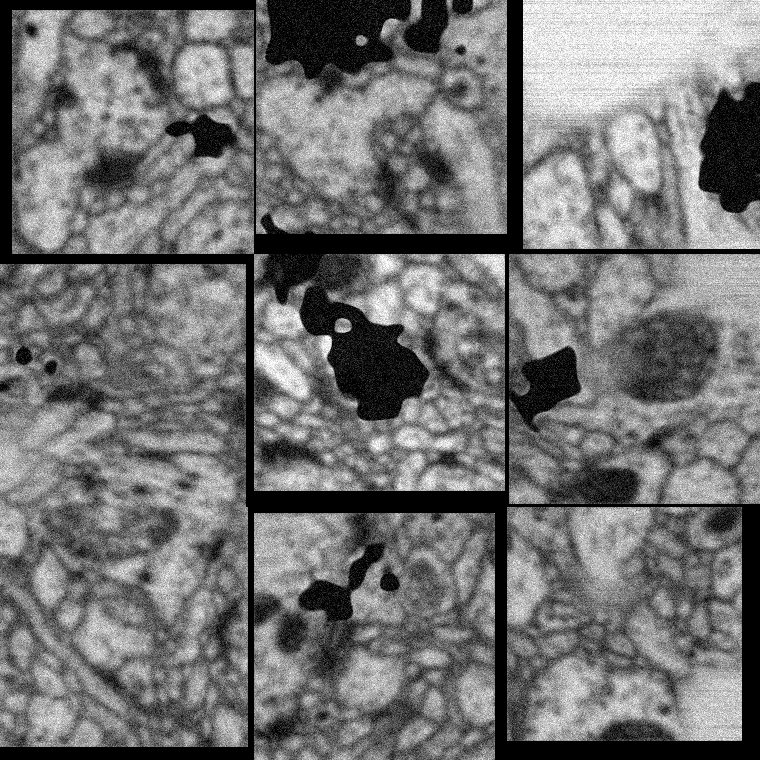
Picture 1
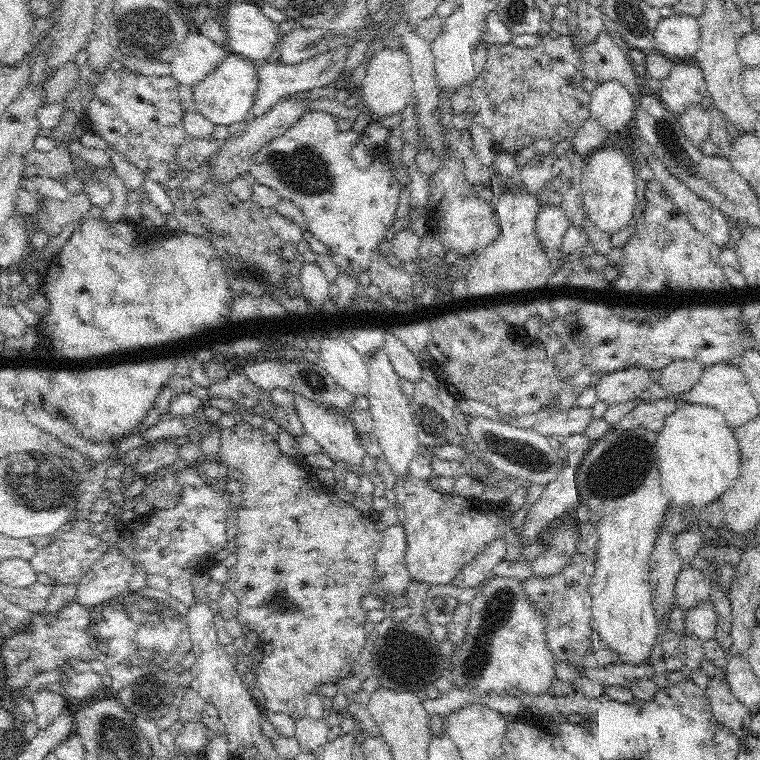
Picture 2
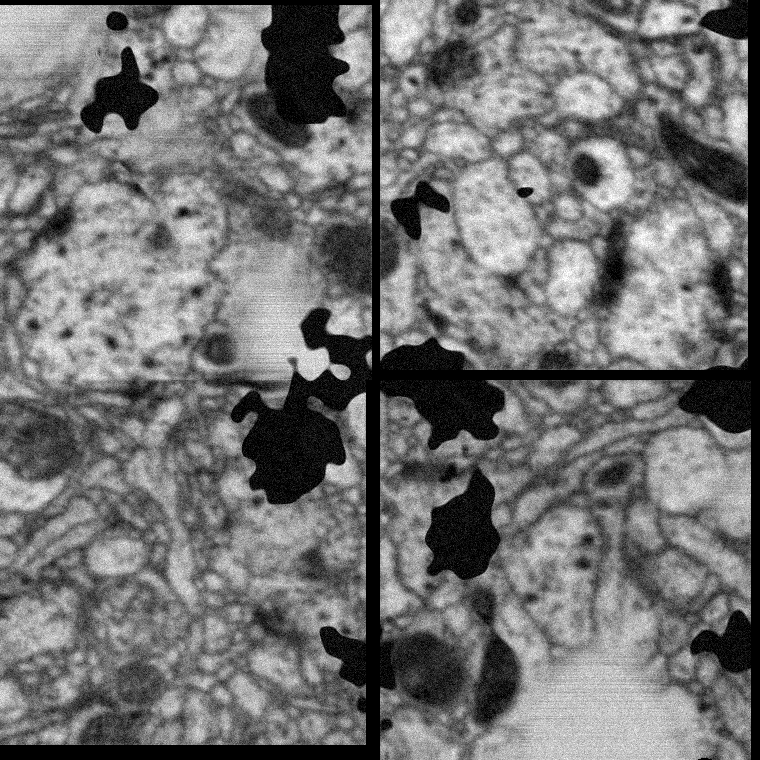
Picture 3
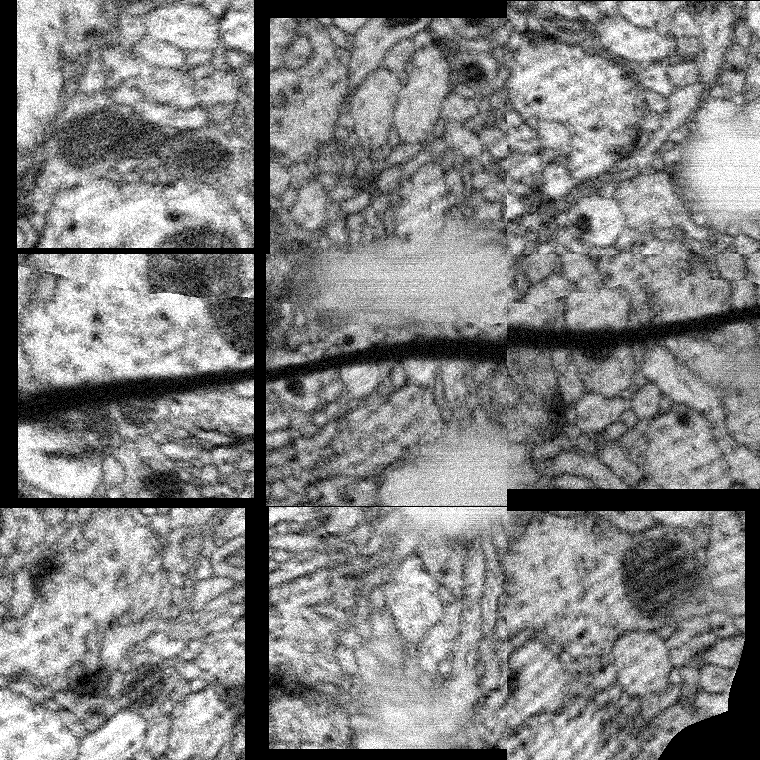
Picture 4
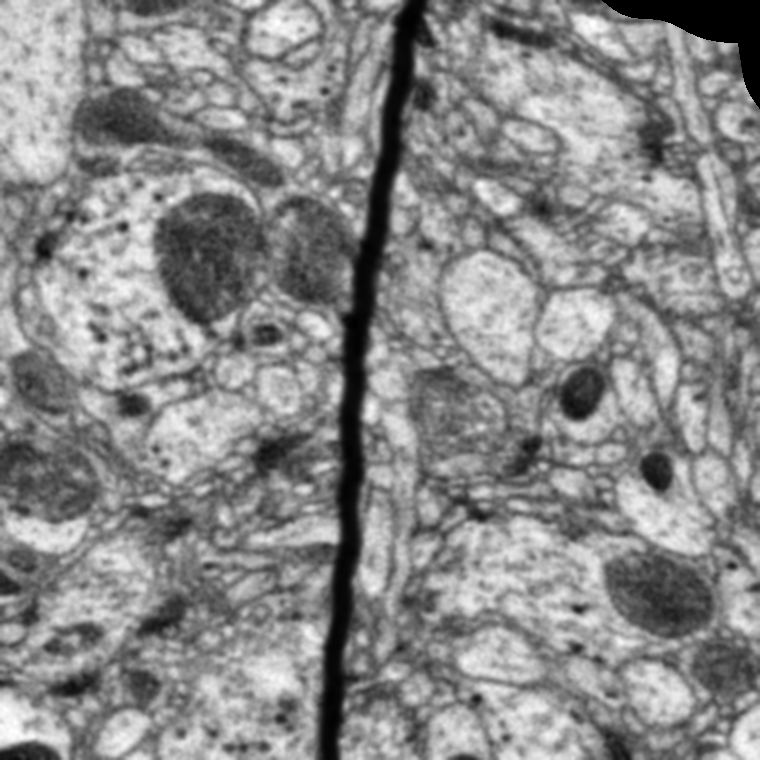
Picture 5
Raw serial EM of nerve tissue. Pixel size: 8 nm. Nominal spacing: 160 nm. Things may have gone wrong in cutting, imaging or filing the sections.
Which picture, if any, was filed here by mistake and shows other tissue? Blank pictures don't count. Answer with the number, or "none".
none

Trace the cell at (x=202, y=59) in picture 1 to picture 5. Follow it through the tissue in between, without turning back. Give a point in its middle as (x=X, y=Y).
(x=291, y=21)

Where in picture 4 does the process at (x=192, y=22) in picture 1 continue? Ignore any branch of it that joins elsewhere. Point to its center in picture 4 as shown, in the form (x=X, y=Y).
(x=188, y=27)

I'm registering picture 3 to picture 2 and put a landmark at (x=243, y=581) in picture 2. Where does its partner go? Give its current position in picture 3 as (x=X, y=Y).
(x=233, y=568)

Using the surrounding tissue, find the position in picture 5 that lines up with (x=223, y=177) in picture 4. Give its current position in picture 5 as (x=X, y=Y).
(x=233, y=167)

